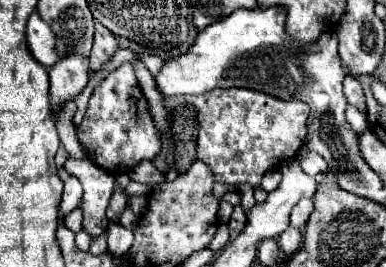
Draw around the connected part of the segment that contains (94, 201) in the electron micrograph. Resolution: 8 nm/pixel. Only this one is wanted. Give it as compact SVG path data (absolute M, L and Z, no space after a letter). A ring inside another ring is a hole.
M68 160L64 164L66 172L74 174L82 186L84 186L84 196L82 196L82 212L84 212L84 232L90 236L100 236L106 226L106 208L110 202L110 196L114 192L114 174L102 170L96 166L92 160Z

